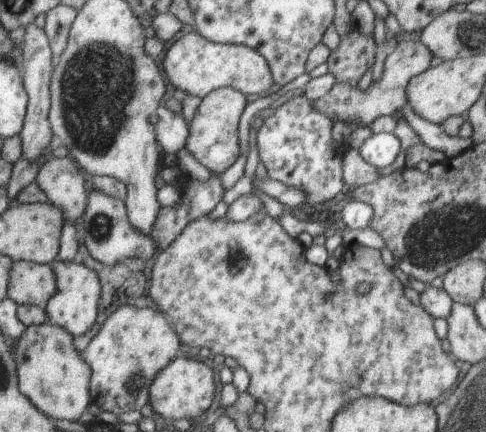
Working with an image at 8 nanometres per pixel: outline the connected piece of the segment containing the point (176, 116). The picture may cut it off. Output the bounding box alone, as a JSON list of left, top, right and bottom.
[156,106,188,154]

